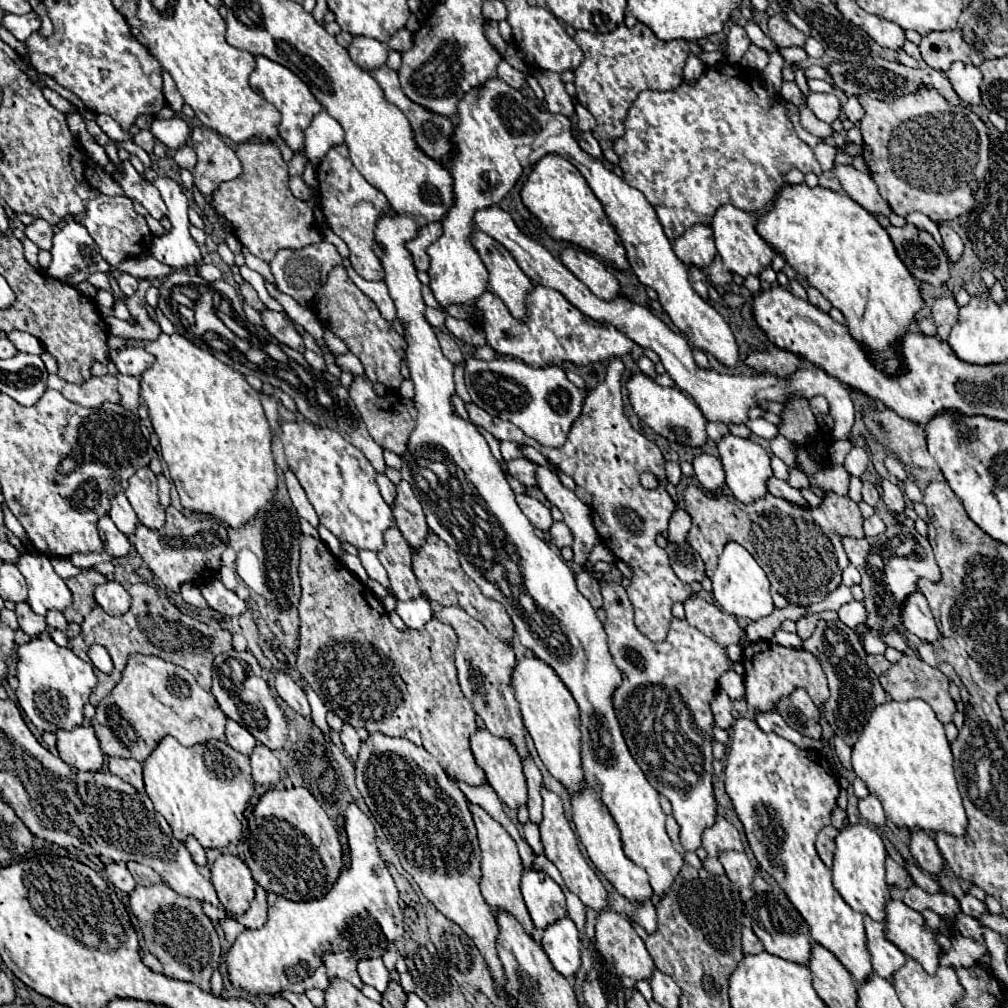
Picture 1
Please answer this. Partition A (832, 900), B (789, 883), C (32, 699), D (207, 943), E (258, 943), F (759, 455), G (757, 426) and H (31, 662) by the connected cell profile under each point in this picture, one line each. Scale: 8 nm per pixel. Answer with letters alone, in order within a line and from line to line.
A B
C H
D
E
F
G

